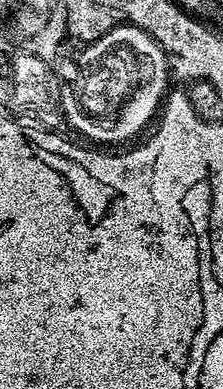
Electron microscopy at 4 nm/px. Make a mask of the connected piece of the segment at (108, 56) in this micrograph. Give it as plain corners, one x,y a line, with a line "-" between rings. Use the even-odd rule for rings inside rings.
121,24
100,35
78,59
76,77
63,89
62,110
69,129
97,140
97,145
108,146
104,144
120,144
138,135
148,119
157,115
169,87
170,69
163,50
150,34
133,24

